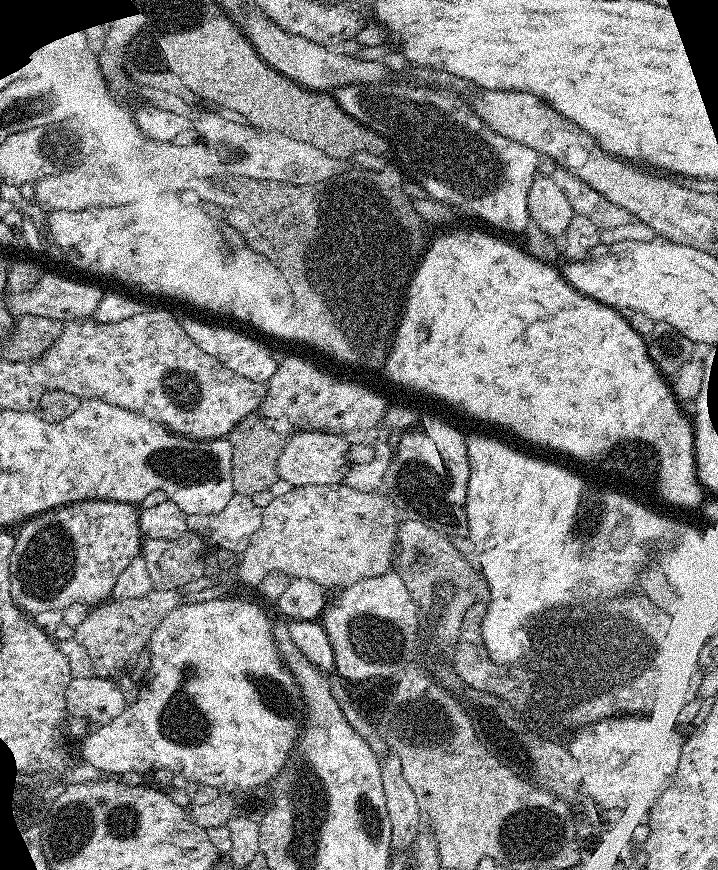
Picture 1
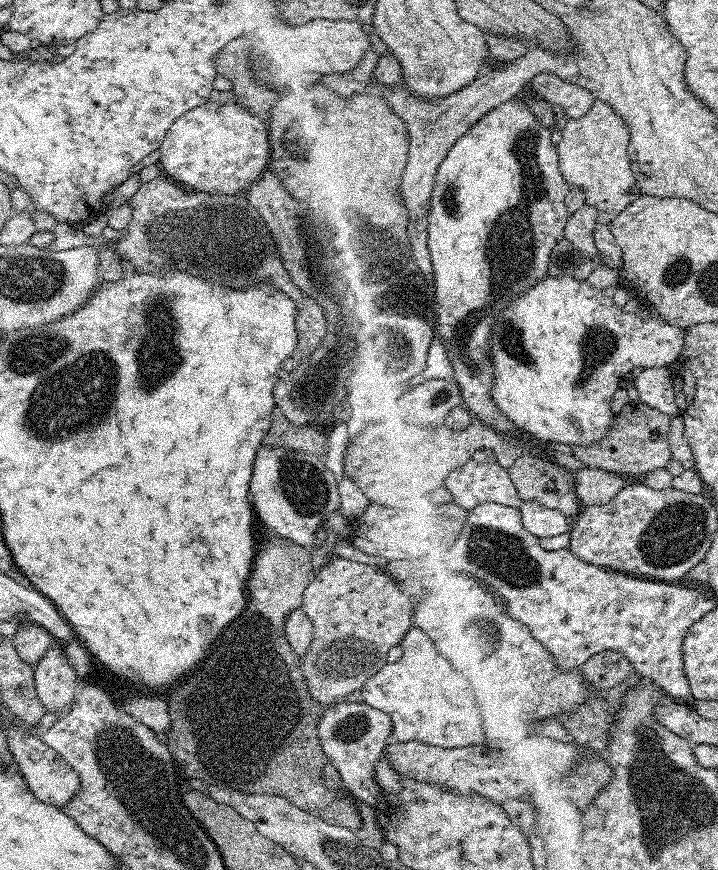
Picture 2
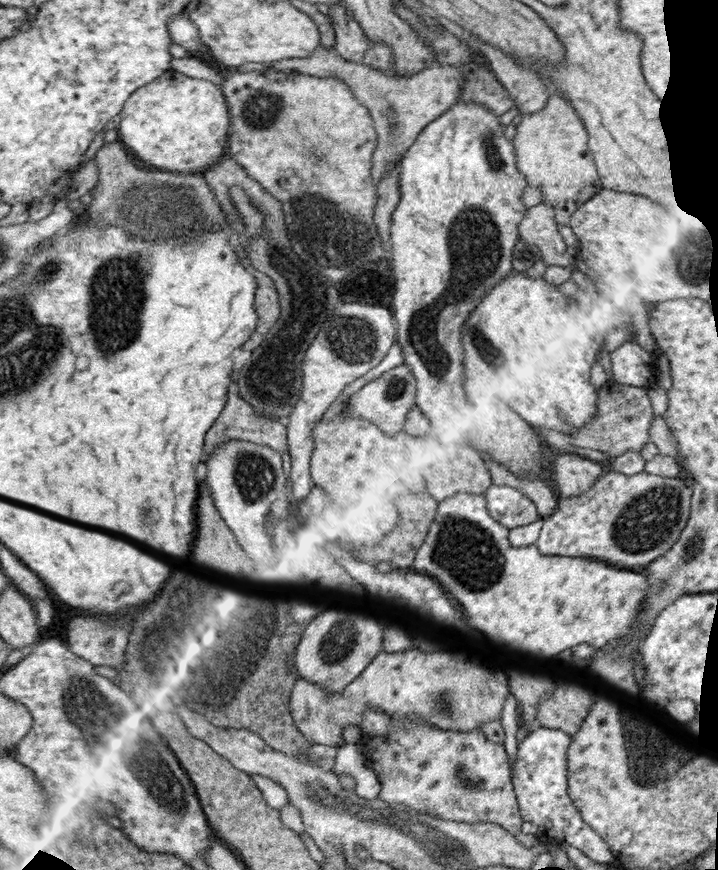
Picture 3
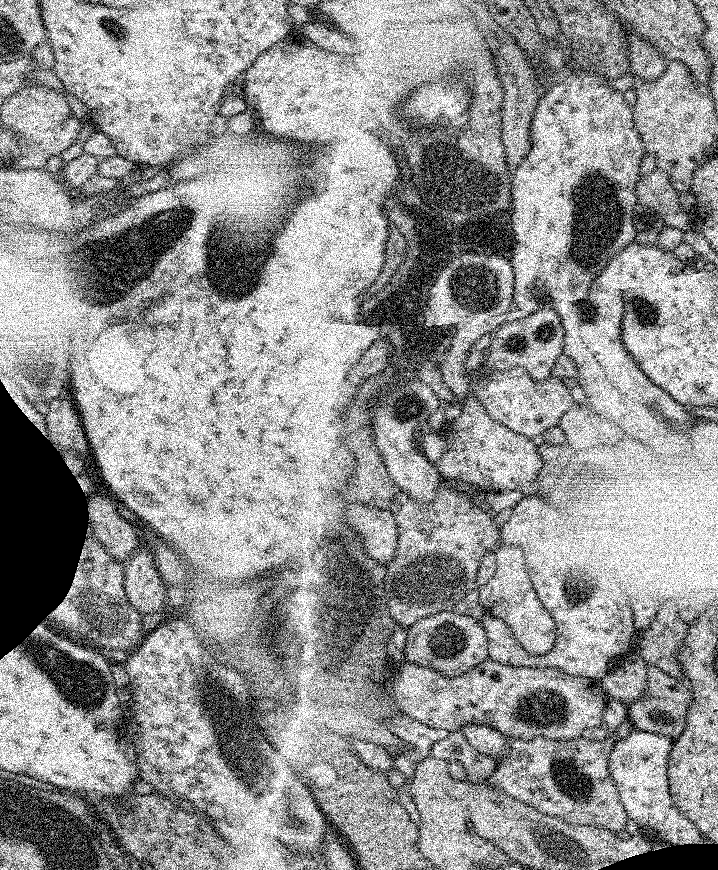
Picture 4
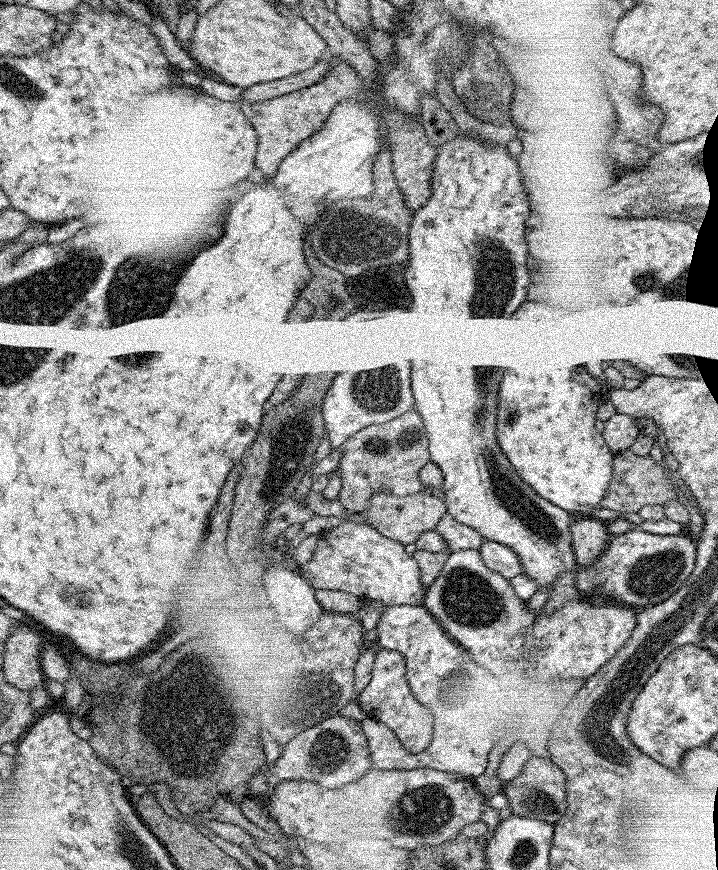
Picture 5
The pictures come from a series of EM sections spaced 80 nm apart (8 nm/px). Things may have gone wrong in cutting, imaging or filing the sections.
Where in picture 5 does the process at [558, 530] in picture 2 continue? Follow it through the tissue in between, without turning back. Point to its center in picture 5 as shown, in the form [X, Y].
[499, 559]

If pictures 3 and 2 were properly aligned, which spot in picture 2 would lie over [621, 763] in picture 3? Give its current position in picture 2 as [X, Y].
[636, 823]

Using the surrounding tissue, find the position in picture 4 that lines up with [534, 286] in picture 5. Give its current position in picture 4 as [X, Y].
[640, 239]

